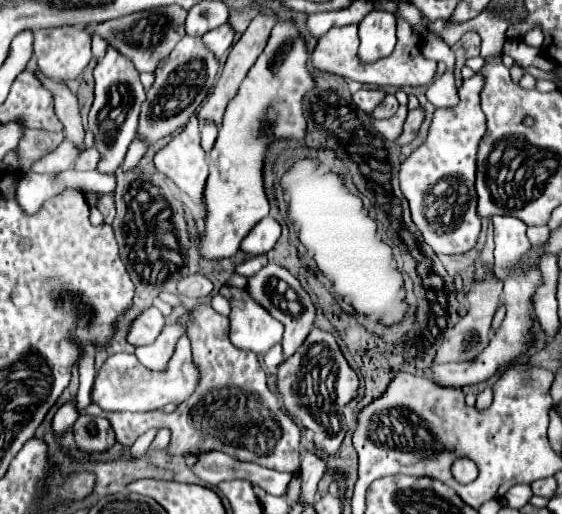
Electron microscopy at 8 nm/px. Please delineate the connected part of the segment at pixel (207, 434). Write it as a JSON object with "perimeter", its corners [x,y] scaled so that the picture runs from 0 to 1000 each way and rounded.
{"perimeter":[[[356,589],[345,601],[345,628],[335,636],[335,656],[342,663],[345,702],[356,718],[356,749],[335,780],[320,784],[306,804],[189,804],[174,788],[160,788],[149,807],[192,811],[206,842],[206,858],[228,870],[256,846],[260,835],[299,831],[306,839],[299,866],[302,881],[327,885],[338,874],[395,877],[427,897],[530,924],[534,835],[509,804],[498,776],[477,757],[473,722],[463,710],[459,691],[413,671],[406,617],[384,609],[370,589]]]}

